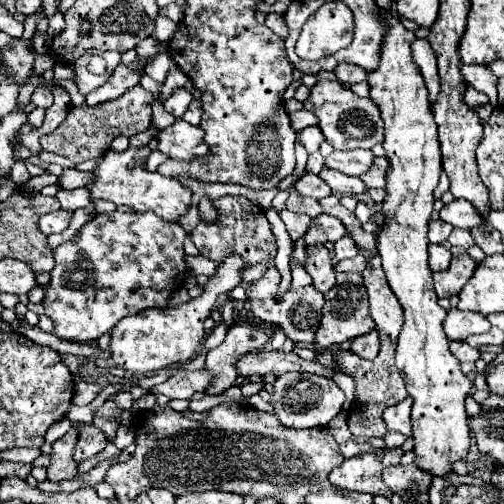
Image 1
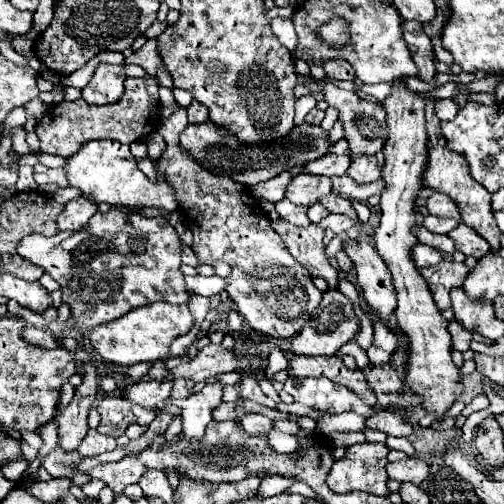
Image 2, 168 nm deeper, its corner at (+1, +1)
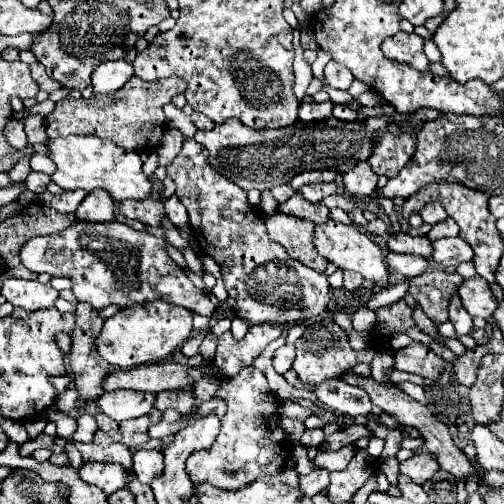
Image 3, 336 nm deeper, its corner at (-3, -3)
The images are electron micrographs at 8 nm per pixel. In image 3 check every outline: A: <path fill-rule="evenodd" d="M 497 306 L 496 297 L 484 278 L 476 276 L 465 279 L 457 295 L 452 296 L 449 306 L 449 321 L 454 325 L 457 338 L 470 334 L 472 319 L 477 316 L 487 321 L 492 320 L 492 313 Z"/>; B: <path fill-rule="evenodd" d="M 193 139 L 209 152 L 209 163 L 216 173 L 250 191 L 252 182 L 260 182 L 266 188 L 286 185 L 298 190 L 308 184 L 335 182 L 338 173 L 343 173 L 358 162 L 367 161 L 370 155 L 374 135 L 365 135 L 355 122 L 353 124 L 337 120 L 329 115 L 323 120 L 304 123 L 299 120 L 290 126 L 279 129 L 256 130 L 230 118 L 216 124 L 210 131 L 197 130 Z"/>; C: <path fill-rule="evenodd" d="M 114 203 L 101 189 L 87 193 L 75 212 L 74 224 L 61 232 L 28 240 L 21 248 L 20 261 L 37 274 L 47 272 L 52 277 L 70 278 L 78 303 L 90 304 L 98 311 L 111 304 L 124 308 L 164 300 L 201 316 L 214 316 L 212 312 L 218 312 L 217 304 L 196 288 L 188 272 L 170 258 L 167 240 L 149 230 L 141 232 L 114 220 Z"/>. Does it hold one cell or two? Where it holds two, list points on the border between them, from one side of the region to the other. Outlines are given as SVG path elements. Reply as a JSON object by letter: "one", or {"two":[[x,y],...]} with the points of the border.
{"A":{"two":[[457,295],[462,307],[473,318]]},"B":{"two":[[338,172],[335,169],[326,168],[306,170],[301,171],[288,182]]},"C":{"two":[[113,220],[100,222],[76,221]]}}

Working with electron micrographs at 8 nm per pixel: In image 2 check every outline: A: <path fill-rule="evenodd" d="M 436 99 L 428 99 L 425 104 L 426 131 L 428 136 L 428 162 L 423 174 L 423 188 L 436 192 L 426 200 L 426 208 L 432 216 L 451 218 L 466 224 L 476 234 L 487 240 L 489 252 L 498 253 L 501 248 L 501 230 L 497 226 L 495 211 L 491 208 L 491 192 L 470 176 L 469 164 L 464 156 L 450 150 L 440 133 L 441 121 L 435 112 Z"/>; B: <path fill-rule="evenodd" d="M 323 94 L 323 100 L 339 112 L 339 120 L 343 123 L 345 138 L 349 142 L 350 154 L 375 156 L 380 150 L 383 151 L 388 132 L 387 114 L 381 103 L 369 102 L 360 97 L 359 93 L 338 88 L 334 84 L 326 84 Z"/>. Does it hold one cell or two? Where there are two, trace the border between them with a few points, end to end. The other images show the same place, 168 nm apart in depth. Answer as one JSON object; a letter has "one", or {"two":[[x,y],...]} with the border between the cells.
{"A":{"two":[[436,193],[444,193],[455,204],[461,220]]},"B":"one"}

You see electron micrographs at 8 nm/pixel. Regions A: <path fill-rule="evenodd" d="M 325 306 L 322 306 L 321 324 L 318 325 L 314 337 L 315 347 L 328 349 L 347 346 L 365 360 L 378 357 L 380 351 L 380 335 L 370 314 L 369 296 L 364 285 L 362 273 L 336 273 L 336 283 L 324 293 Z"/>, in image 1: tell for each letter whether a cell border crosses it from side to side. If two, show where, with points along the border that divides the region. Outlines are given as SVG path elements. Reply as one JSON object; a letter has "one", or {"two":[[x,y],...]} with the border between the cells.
{"A":{"two":[[376,329],[363,335],[355,336],[346,345]]}}

